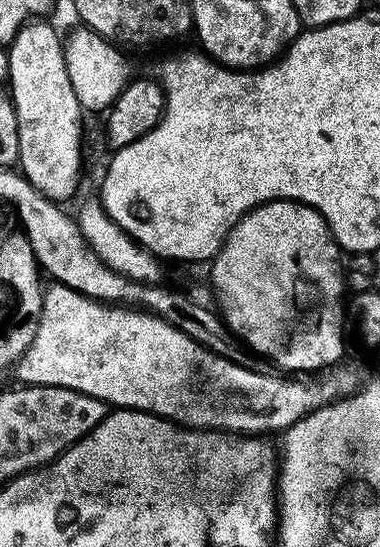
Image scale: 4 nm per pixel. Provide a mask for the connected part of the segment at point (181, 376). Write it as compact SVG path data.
M59 283L51 286L51 289L49 286L45 290L42 298L42 313L38 316L38 326L32 343L16 366L18 377L22 380L19 382L23 386L51 385L80 391L84 395L92 395L106 402L107 406L139 409L141 413L150 413L153 417L173 421L183 429L225 431L230 435L258 437L266 435L262 433L281 434L308 414L320 411L325 405L333 405L336 401L354 396L364 385L361 367L346 365L347 363L330 366L310 379L315 379L314 381L257 373L245 364L238 364L211 353L184 331L151 312L105 304Z

